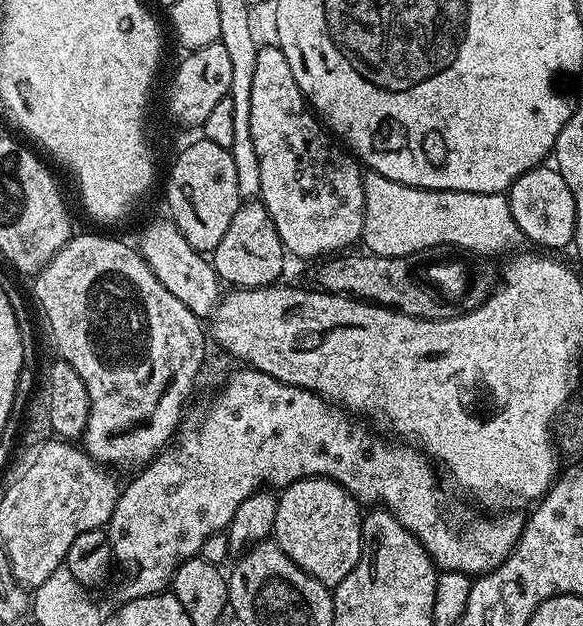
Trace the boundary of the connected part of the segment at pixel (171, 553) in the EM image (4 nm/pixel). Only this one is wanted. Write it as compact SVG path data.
M252 368L237 369L241 370L235 371L226 380L225 387L206 404L205 411L202 414L195 415L190 422L188 419L180 427L175 441L172 444L166 445L165 449L138 473L142 474L138 478L131 479L129 487L126 485L122 489L121 495L117 497L113 515L109 517L107 523L107 533L109 535L109 542L113 546L113 561L116 569L118 571L121 569L121 575L117 578L117 594L121 602L130 602L143 596L162 593L172 583L173 573L177 571L179 564L183 564L188 558L198 557L204 551L201 549L204 548L205 541L212 534L217 534L220 530L222 533L222 531L229 527L231 520L235 516L235 508L239 508L239 504L243 504L243 500L247 500L247 496L251 496L255 491L262 489L262 487L284 488L290 486L292 482L298 482L304 478L330 478L338 482L352 498L357 499L358 503L366 504L365 502L373 502L369 504L376 504L378 507L390 510L401 521L403 528L407 528L421 541L423 548L427 551L430 558L432 558L433 565L441 572L453 571L468 576L490 574L495 568L499 568L499 564L503 564L503 560L507 560L510 552L517 547L517 541L521 538L522 515L517 515L520 514L517 512L501 512L496 516L490 516L488 513L478 512L472 505L469 505L470 507L461 506L456 510L453 507L452 500L449 499L448 492L437 483L438 471L435 469L434 463L426 458L417 447L408 444L394 444L392 441L386 440L380 433L374 432L368 425L358 421L354 415L342 410L339 406L334 406L332 402L326 402L318 394L312 394L310 390L304 390L301 386L286 386L284 382L275 380L271 376L267 376L263 372Z

